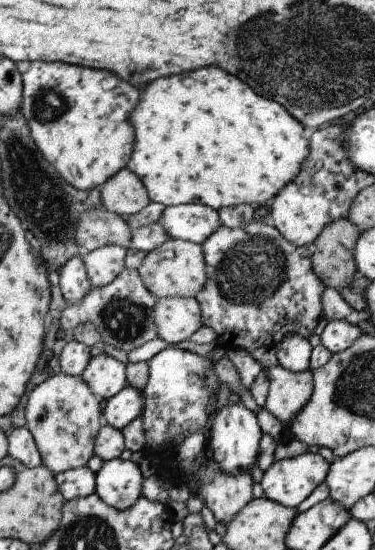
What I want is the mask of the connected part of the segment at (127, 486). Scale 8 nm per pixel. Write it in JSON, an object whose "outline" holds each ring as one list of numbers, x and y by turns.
{"outline":[[130,460,104,461,94,478,95,493,104,504,116,510,130,508,141,495,143,478,138,465]]}

